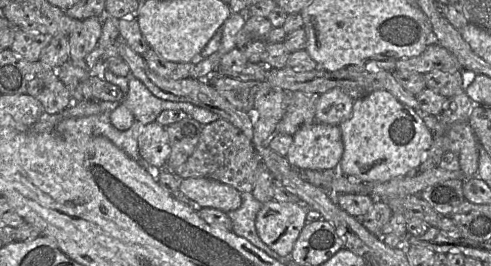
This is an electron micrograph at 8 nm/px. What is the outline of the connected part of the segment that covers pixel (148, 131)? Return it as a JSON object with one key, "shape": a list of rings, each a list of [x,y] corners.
{"shape":[[[157,121],[142,127],[138,136],[138,148],[141,156],[157,168],[165,168],[171,147],[166,127]]]}

